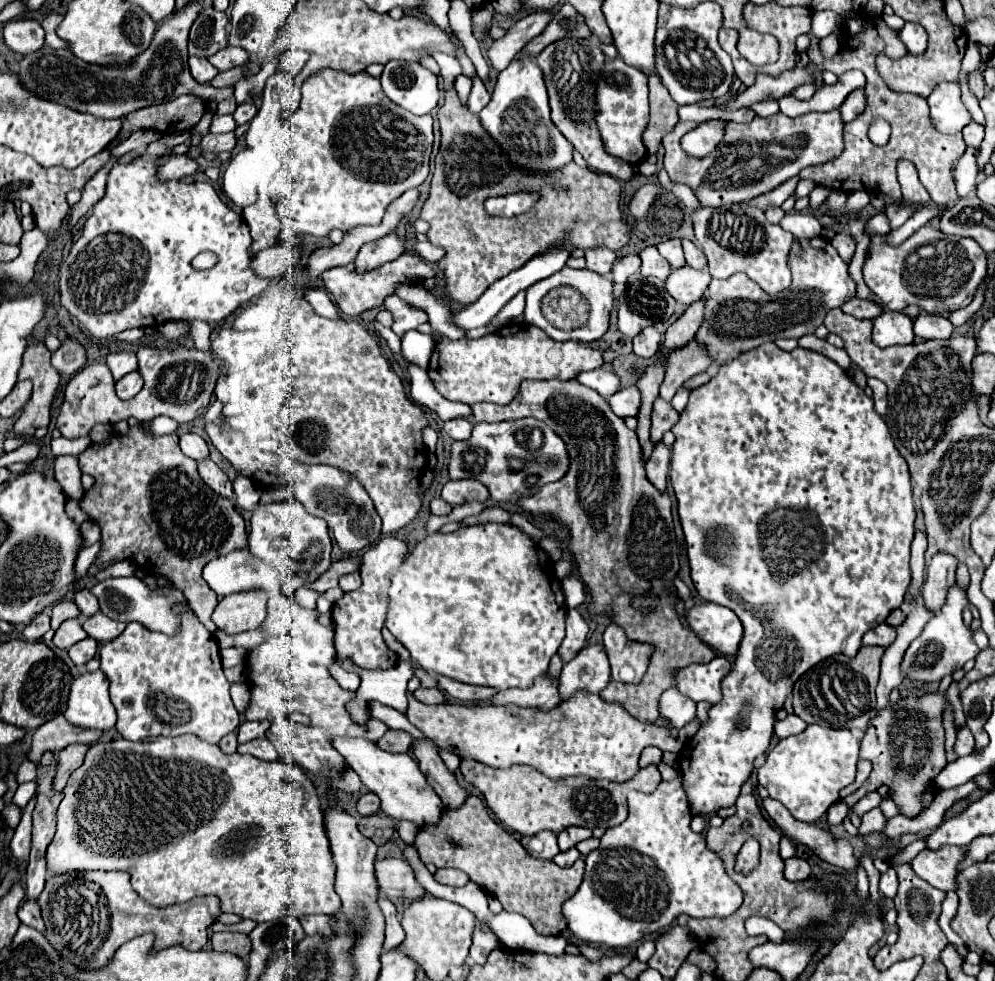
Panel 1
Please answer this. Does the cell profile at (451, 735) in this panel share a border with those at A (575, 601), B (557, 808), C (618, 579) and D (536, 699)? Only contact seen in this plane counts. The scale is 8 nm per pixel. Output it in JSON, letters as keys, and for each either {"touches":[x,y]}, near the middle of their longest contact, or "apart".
{"A":"apart","B":{"touches":[546,774]},"C":{"touches":[627,709]},"D":{"touches":[527,706]}}

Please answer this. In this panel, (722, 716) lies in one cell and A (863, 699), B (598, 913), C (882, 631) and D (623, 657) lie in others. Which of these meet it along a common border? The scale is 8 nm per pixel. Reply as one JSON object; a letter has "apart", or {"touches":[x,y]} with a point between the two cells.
{"A":{"touches":[821,661]},"B":{"touches":[684,788]},"C":{"touches":[870,630]},"D":"apart"}

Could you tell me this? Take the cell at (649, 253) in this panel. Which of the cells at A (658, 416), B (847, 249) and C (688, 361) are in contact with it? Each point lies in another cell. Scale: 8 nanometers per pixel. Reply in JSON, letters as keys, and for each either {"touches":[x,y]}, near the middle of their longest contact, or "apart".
{"A":"apart","B":"apart","C":"apart"}

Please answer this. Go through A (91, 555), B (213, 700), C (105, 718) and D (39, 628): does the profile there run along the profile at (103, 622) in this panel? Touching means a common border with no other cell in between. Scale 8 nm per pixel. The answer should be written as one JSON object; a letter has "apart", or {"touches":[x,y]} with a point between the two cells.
{"A":"apart","B":{"touches":[115,637]},"C":"apart","D":"apart"}

